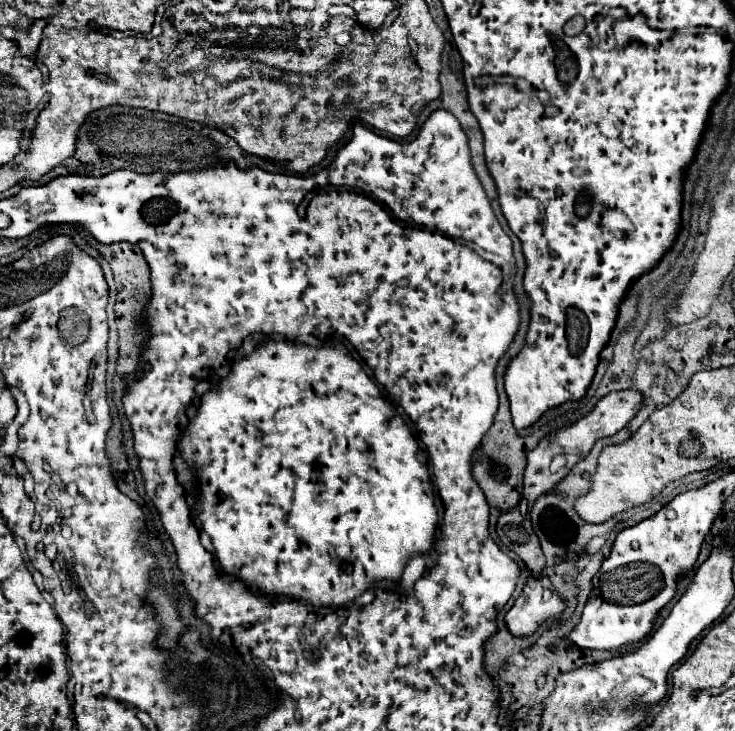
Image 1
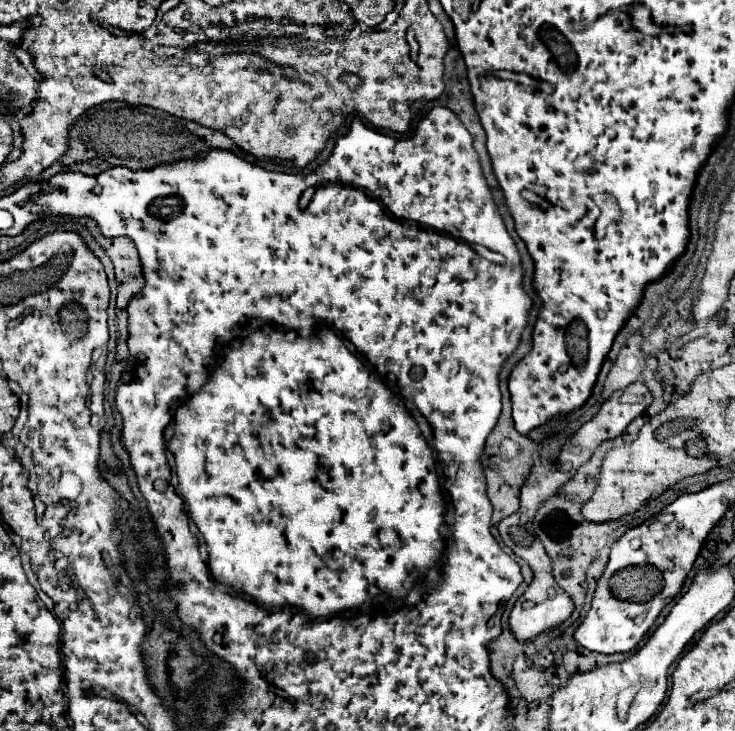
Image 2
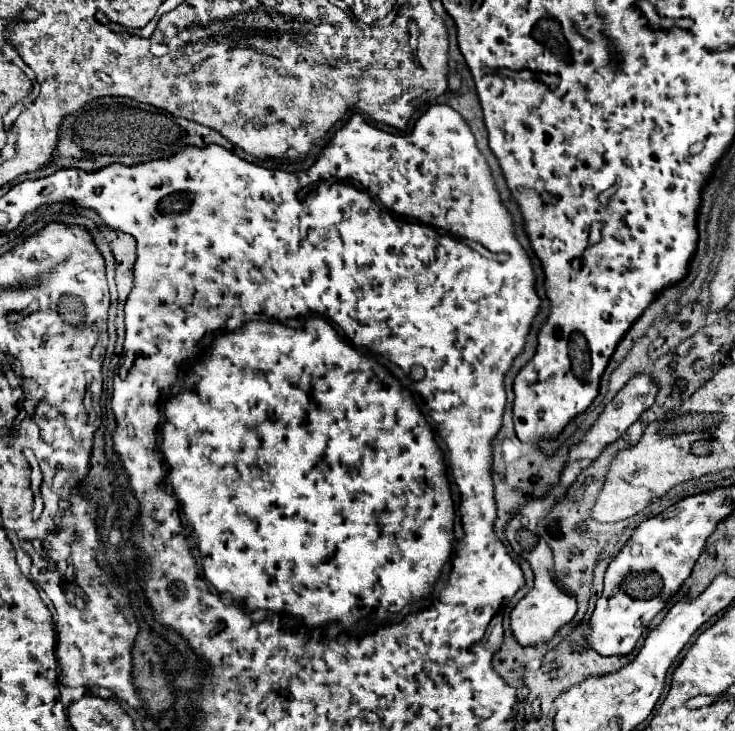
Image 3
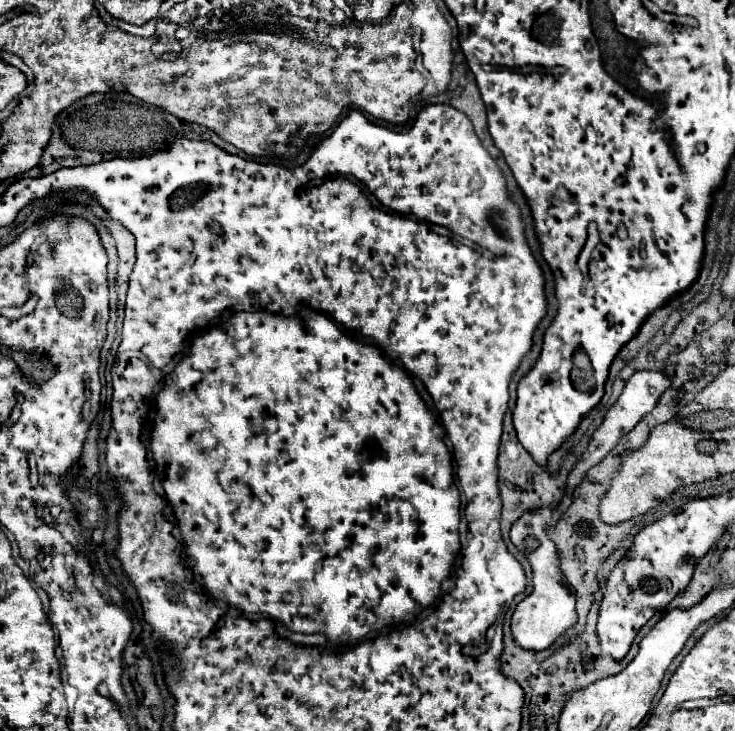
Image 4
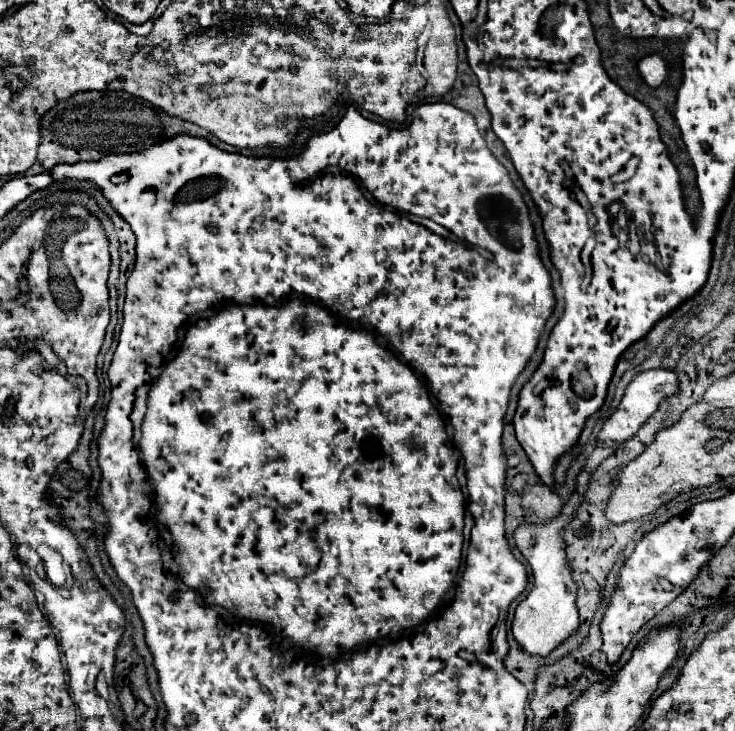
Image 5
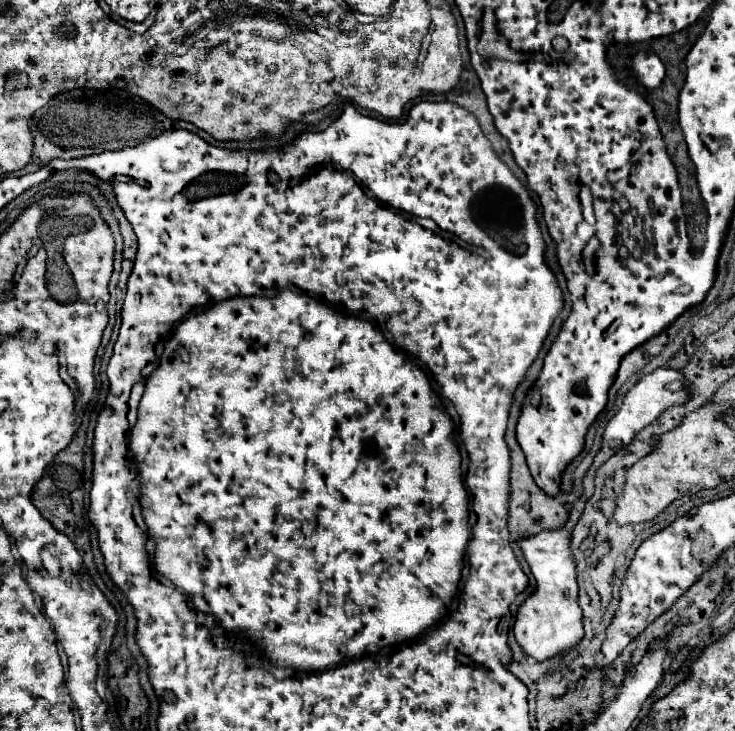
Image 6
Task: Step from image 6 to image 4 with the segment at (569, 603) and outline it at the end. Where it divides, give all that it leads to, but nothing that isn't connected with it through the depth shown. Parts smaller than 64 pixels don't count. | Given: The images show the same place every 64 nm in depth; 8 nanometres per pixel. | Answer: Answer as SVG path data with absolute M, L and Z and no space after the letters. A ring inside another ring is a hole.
M542 508L540 512L526 512L510 530L510 540L518 550L522 550L534 570L534 590L516 606L512 614L514 640L532 652L550 648L558 636L576 624L574 594L568 588L564 574L560 572L560 554L556 552L556 544L552 544L552 540L548 540L548 532L544 532L544 528L550 528L556 524L556 520L560 520L560 510Z

